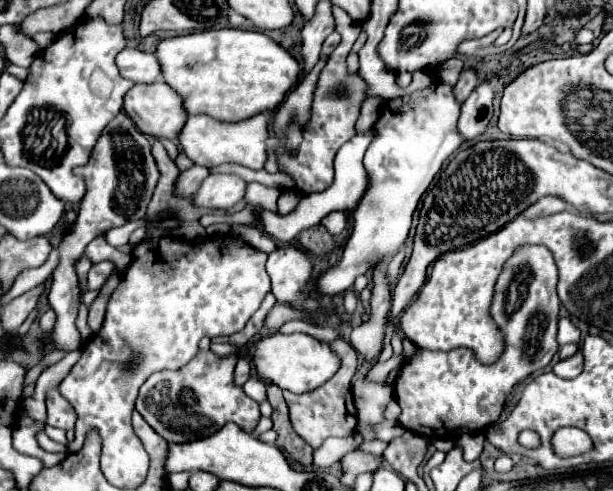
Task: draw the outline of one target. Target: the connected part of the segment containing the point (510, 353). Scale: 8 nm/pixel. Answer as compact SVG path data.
M523 245L505 265L499 275L499 281L495 285L495 297L491 305L491 315L497 321L497 325L505 331L505 353L501 359L493 365L483 365L475 359L473 351L469 349L451 349L451 351L427 351L417 349L417 355L401 367L399 379L395 381L395 395L403 409L399 423L415 433L421 433L425 437L435 437L435 431L441 427L445 431L457 431L457 433L473 433L483 431L484 428L495 424L505 407L505 401L515 387L517 381L531 375L533 371L539 371L547 367L557 353L557 321L559 321L559 297L555 291L557 285L557 267L553 261L553 255L547 247L541 245Z

